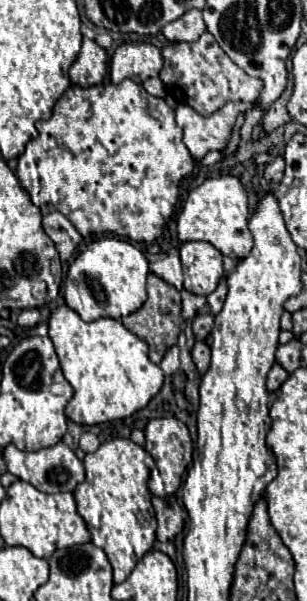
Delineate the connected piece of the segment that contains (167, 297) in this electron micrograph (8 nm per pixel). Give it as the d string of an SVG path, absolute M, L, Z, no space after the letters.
M149 274L147 278L147 302L137 310L133 312L131 316L123 318L123 326L133 332L135 336L139 336L141 340L147 342L149 346L149 358L151 362L159 364L165 356L165 352L177 344L177 336L181 332L181 326L183 326L183 316L181 316L181 296L179 292L169 286L165 280L161 280L159 276L155 274Z

